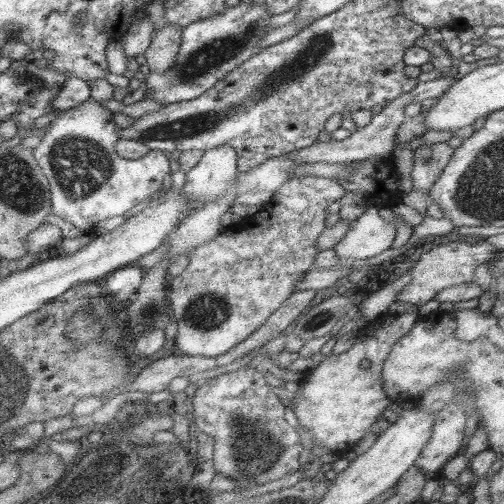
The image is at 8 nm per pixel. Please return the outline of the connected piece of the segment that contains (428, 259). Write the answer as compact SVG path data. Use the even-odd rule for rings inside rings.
M478 241L476 244L451 242L438 245L434 250L429 250L424 254L421 253L415 266L409 270L411 281L397 294L395 301L409 302L409 304L414 304L419 308L425 302L433 299L439 291L457 286L463 280L473 280L477 266L487 263L491 260L493 254L497 252L500 252L497 251L497 248L484 241Z

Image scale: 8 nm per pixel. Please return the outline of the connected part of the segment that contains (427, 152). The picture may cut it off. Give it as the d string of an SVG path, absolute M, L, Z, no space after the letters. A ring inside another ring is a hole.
M434 143L419 145L413 151L413 167L411 168L412 190L424 192L429 205L428 188L435 182L439 173L452 156L454 148L447 143Z

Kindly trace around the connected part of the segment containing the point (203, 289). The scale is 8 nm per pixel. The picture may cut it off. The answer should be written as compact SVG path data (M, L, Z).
M300 176L287 179L272 192L267 228L261 232L249 232L251 236L239 238L239 232L229 232L231 226L219 232L213 240L197 246L189 253L186 268L168 283L172 317L176 320L174 336L176 352L186 356L212 358L225 354L257 330L273 314L279 305L295 292L295 282L313 269L319 251L315 244L319 234L326 228L326 207L335 200L344 200L345 192L333 178Z

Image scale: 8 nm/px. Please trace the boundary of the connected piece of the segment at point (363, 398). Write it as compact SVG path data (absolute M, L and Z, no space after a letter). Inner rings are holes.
M416 313L393 314L389 316L377 329L371 334L363 336L361 340L355 340L355 344L341 354L325 357L315 368L310 369L302 375L297 383L298 387L292 393L292 412L305 430L309 430L313 444L325 446L328 451L333 450L351 450L354 444L369 430L374 428L375 420L381 416L381 413L392 403L384 393L380 374L383 362L387 359L391 347L413 326L413 323L419 318ZM369 360L369 366L363 369L361 362Z

